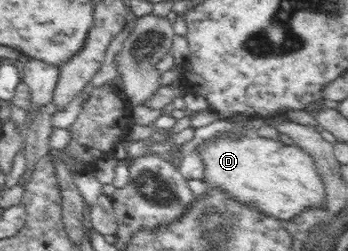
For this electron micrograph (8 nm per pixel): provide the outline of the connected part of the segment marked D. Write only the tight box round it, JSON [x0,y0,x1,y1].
[198,134,327,219]

